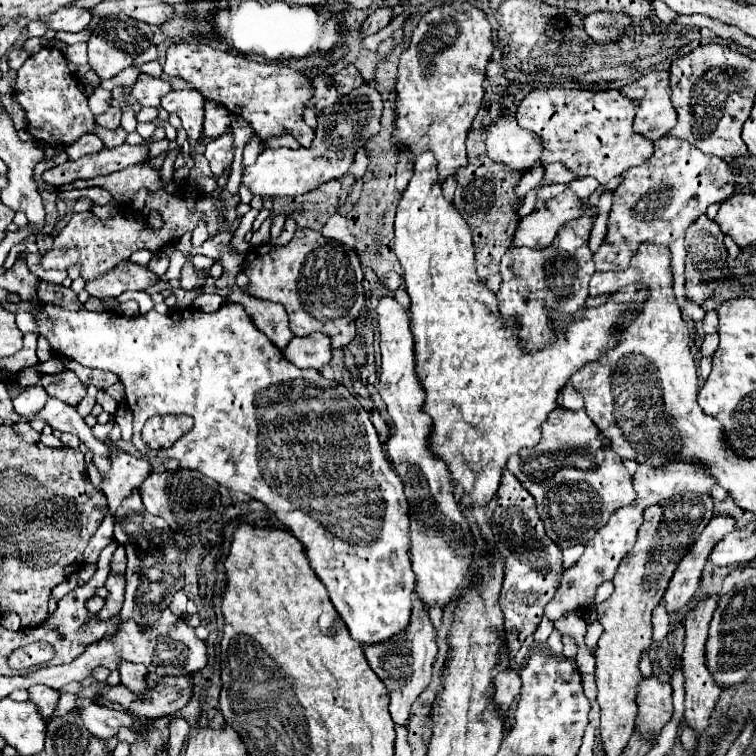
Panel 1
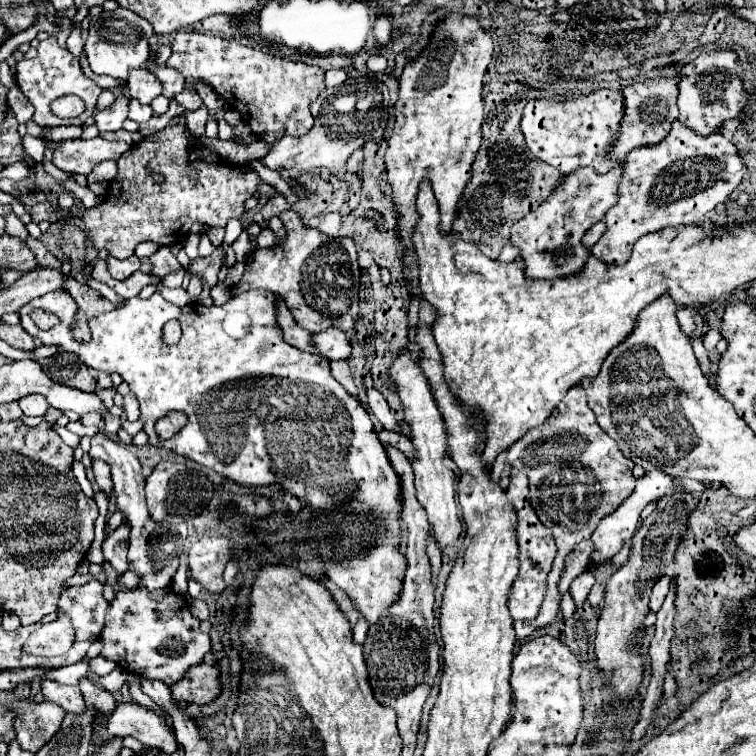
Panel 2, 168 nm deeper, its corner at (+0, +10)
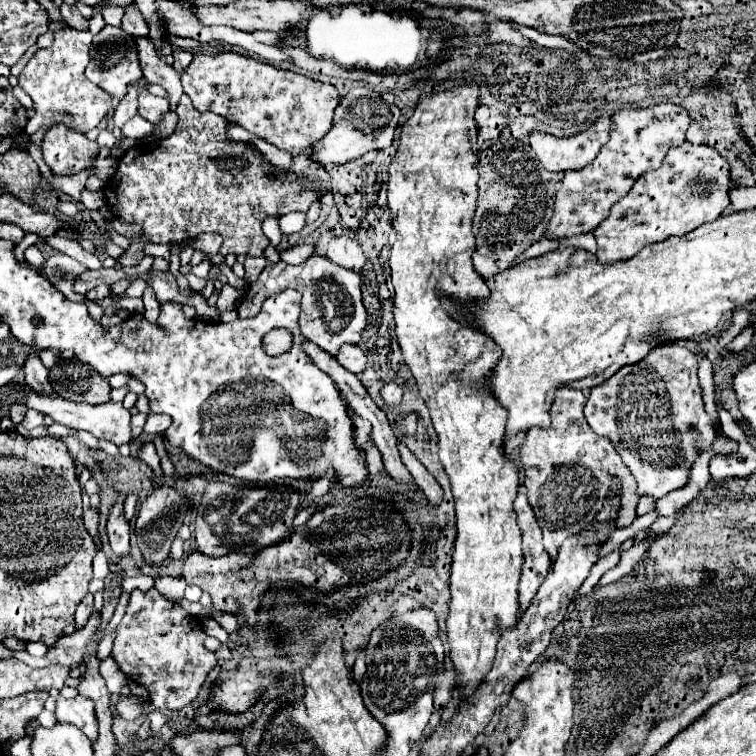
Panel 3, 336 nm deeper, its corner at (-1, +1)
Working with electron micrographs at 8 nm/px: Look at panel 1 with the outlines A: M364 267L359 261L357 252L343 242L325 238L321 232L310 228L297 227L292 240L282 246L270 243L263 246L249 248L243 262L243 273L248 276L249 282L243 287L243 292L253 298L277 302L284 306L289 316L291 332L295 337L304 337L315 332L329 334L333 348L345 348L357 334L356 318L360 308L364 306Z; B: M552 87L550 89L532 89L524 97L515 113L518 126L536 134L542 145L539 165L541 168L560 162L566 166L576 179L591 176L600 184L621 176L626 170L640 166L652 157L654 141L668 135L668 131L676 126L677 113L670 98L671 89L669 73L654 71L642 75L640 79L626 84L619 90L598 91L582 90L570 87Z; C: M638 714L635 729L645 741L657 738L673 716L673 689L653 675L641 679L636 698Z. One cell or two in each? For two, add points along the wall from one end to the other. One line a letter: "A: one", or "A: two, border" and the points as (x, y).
A: one
B: two, border (619, 92), (628, 97), (634, 104), (632, 127), (638, 133), (653, 141)
C: one

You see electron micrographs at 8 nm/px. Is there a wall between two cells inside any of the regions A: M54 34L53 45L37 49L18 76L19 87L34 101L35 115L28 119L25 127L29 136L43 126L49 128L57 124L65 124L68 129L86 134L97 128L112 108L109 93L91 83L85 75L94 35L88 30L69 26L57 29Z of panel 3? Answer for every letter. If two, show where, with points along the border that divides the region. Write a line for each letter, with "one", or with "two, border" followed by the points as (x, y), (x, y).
A: one

